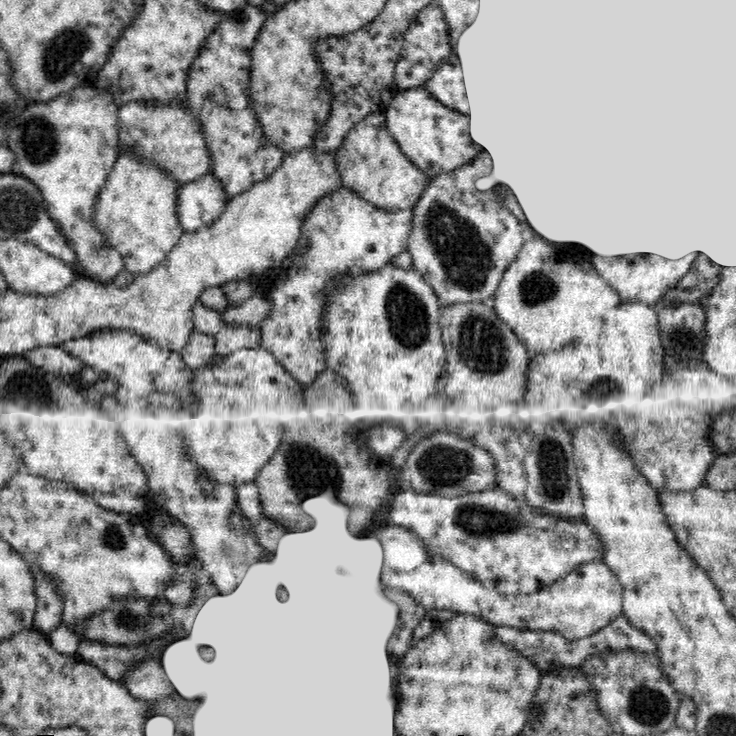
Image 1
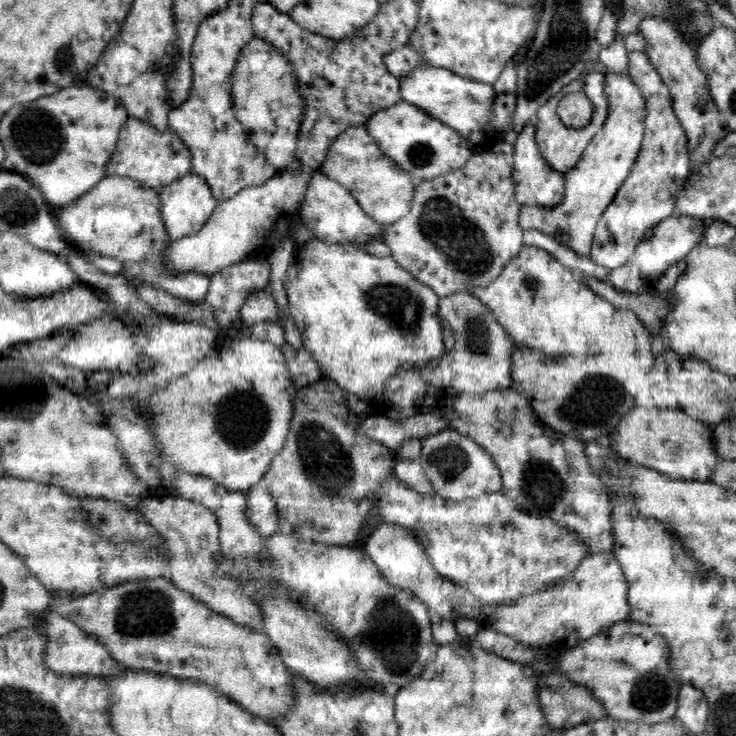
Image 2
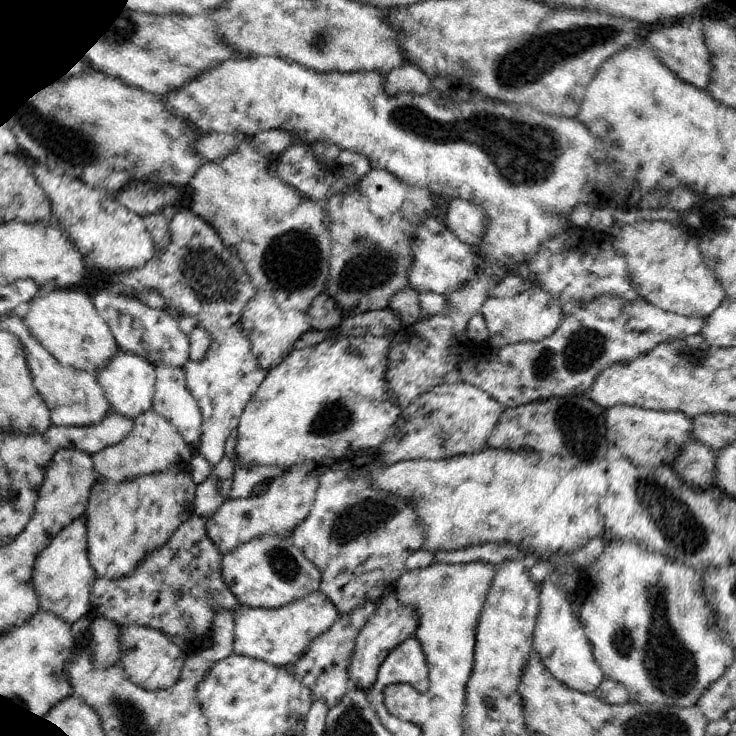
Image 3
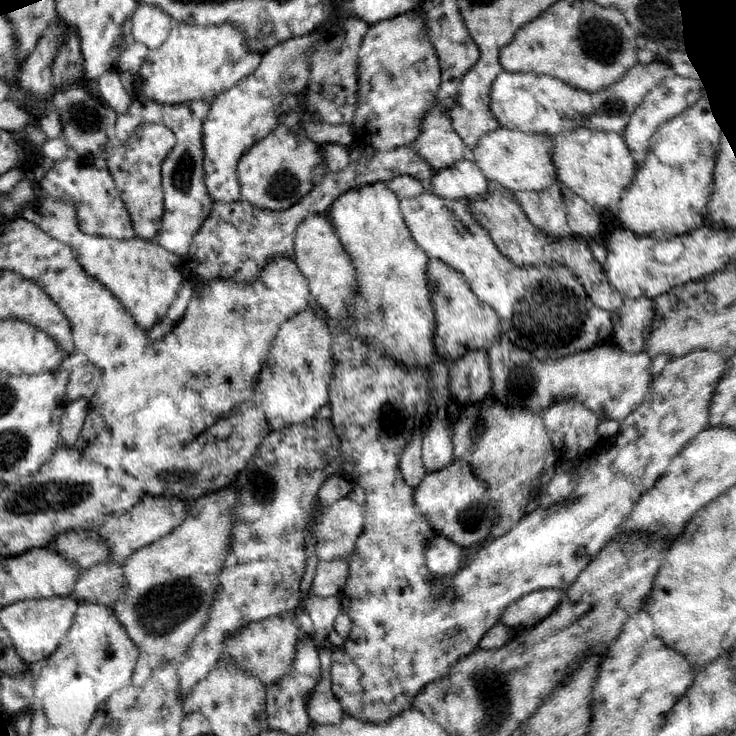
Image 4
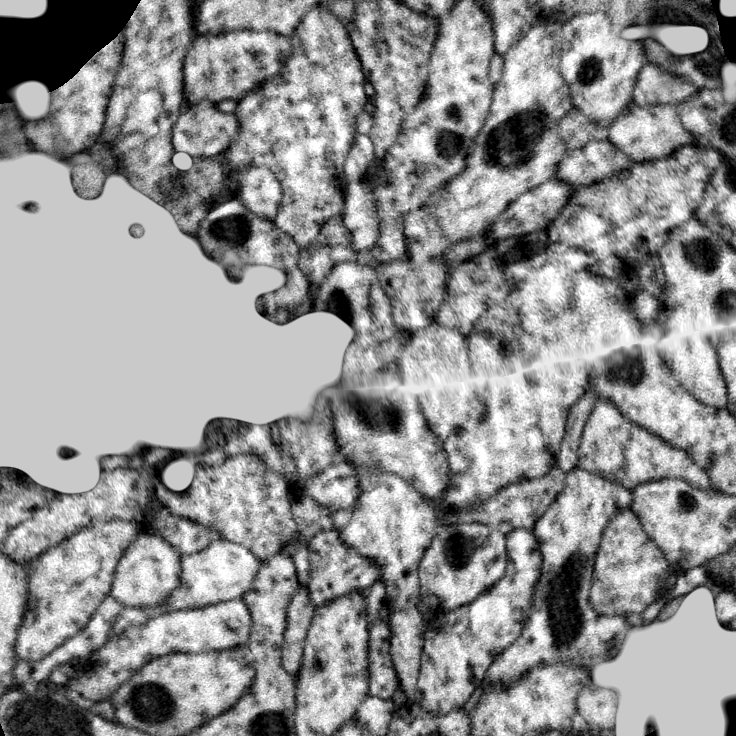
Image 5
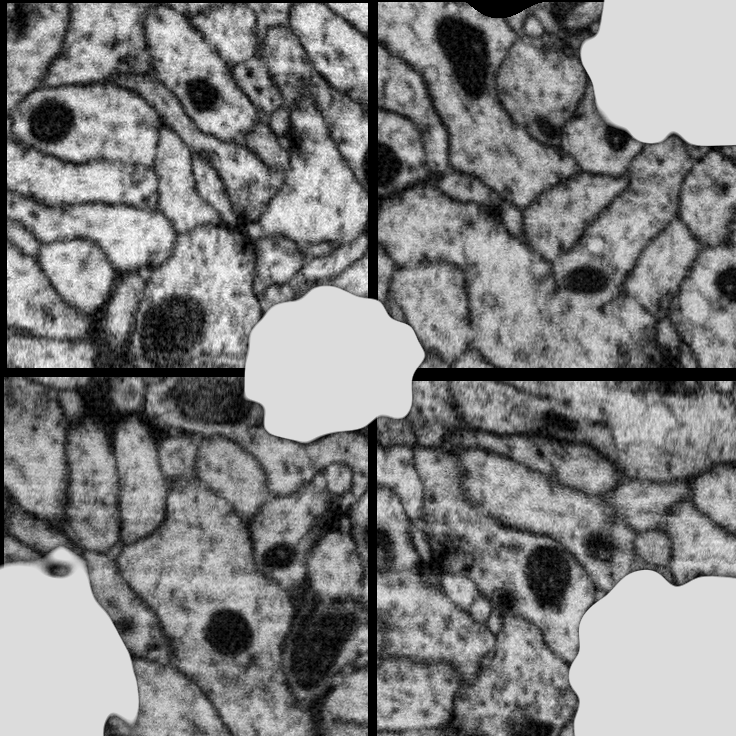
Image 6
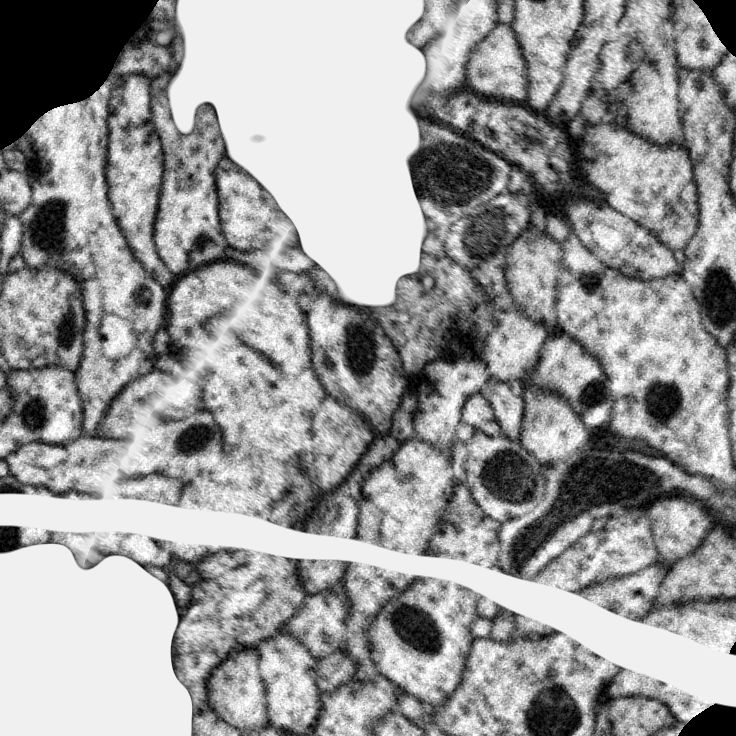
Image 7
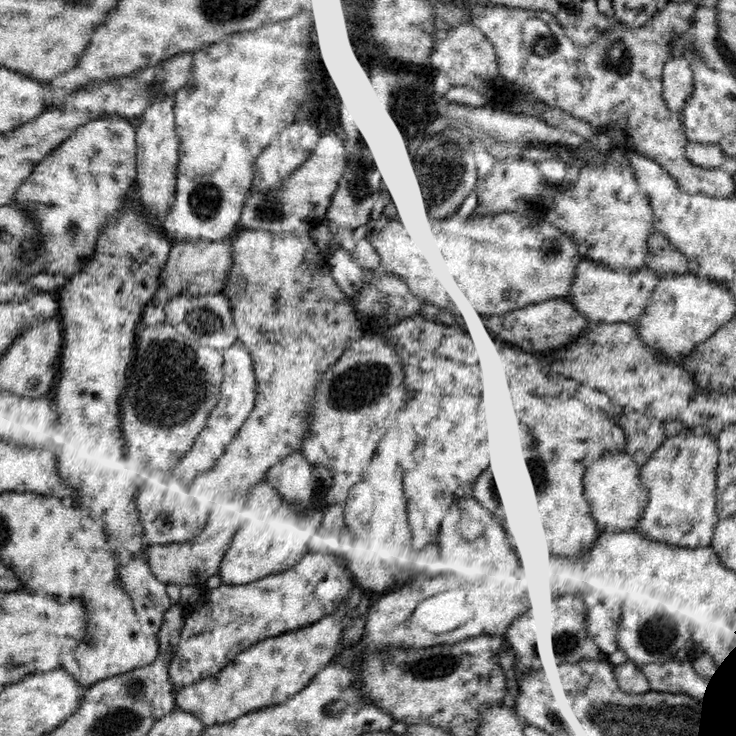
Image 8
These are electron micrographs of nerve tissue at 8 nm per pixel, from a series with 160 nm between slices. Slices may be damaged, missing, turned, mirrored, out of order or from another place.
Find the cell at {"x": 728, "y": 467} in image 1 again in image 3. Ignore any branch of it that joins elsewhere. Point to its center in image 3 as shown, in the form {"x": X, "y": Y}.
{"x": 714, "y": 428}

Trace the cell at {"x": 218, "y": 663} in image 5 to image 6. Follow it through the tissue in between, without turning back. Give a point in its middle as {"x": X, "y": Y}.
{"x": 81, "y": 123}

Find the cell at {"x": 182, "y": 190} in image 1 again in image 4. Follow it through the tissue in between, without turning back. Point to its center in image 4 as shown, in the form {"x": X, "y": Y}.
{"x": 515, "y": 160}

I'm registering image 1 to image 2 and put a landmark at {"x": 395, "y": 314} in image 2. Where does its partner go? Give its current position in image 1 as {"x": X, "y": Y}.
{"x": 394, "y": 323}

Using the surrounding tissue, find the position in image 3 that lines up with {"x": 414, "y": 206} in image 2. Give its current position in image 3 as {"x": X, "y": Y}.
{"x": 312, "y": 522}

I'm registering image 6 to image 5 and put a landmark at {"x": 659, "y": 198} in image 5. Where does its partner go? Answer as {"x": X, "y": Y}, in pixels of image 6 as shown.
{"x": 720, "y": 428}

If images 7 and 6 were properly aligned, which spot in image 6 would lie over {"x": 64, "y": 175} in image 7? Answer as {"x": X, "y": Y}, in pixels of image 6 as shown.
{"x": 414, "y": 15}

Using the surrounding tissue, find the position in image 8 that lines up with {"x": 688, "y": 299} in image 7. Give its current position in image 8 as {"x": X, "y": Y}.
{"x": 173, "y": 107}

